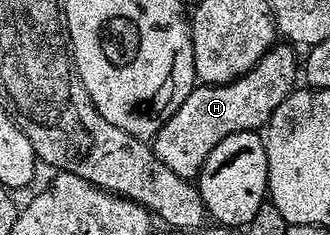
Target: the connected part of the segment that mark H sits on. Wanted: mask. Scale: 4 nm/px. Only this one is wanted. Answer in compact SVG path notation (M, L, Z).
M276 42L249 71L241 74L241 78L228 84L199 84L196 86L185 98L185 102L181 102L181 106L175 111L173 118L169 118L169 122L165 122L165 126L161 126L161 130L157 130L157 134L153 138L155 156L161 158L161 162L165 162L165 166L169 166L169 170L173 170L173 174L194 181L205 166L205 158L209 158L209 154L213 154L213 146L217 146L217 142L225 142L225 138L229 138L229 134L254 132L262 129L273 114L273 110L277 110L277 106L281 106L281 102L285 102L285 98L290 92L296 91L295 79L298 81L301 76L301 60L298 55L295 57L294 51L296 52L296 49L290 43Z

